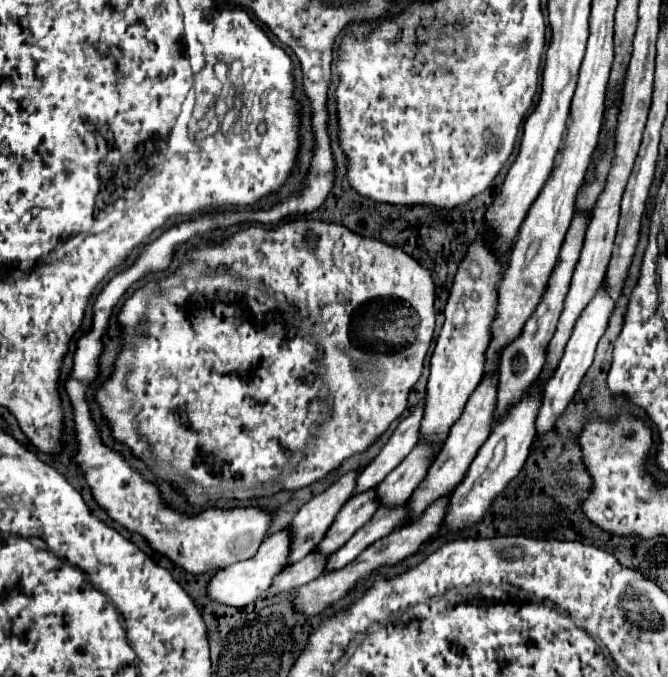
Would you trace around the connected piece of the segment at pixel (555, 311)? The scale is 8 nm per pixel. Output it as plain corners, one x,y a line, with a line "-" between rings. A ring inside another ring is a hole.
578,210
570,222
570,228
566,232
566,238
562,242
556,266
548,278
548,284
544,288
542,300
536,306
534,314
530,316
530,320
524,324
522,334
504,350
502,360
500,360
500,384
498,384
498,410
496,410
496,420
498,416
502,416
506,412
506,406
510,406
510,402
516,402
522,396
522,390
526,390
526,386
530,386
530,382
534,382
544,366
544,354
548,348
550,338
554,336
556,324
558,324
558,316
562,312
564,306
564,298
568,294
570,288
570,278
574,272
574,266
578,262
580,250
582,250
582,242
584,242
584,234
586,234
586,226
588,226
588,214
582,214
582,210

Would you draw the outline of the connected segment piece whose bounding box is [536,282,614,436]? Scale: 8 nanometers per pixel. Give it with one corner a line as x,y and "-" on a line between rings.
602,282
594,294
594,298
588,302
588,306
582,310
580,318
576,320
574,324
574,330
572,330
572,336
564,348
564,356
556,368
556,372
552,374
552,378
548,380
546,384
546,394
544,394
544,402
542,402
542,410
538,414
538,422
536,422
536,436
542,436
546,434
546,430
550,430
550,426
554,426
558,414
562,414
562,410
568,406
570,398
574,396
574,392
578,390
578,384
582,380
582,376
586,374
586,370
590,368
592,364
592,358
594,358
594,350
596,350
596,344
600,340
600,336
604,334
606,330
606,324
608,324
608,318
612,314
612,308
614,308
614,300
610,298
610,292
608,292
608,284

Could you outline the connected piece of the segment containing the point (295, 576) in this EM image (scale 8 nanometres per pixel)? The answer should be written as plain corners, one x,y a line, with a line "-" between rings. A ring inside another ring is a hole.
310,552
306,558
288,566
282,574
278,574
278,578
274,580
274,586
268,590
268,594
300,588
300,586
312,582
326,570
326,562
328,562
328,556
324,556
320,552

